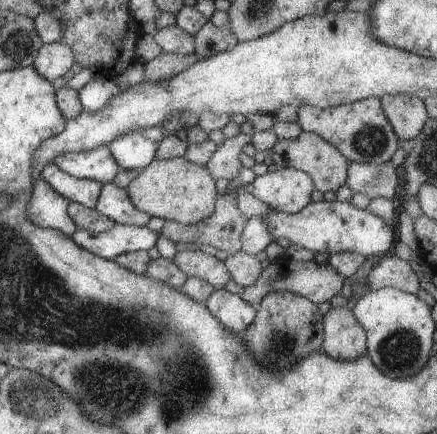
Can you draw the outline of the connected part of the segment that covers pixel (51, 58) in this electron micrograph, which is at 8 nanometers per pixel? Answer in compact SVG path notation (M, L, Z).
M60 41L43 44L35 53L31 67L47 81L62 75L72 66L73 56L70 49Z

